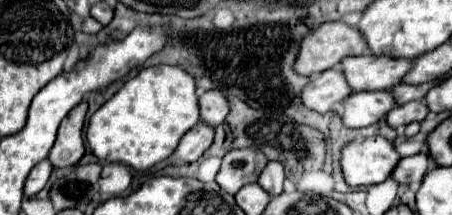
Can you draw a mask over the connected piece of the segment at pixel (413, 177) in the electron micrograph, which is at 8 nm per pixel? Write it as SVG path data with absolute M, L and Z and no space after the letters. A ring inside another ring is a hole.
M425 153L403 157L391 177L397 179L399 183L405 183L405 185L421 183L427 173L427 161L429 161L429 157Z

